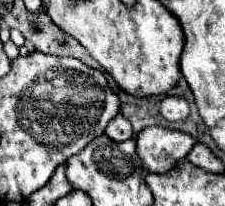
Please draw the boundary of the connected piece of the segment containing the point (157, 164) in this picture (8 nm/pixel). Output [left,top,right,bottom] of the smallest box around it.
[136,127,196,173]

